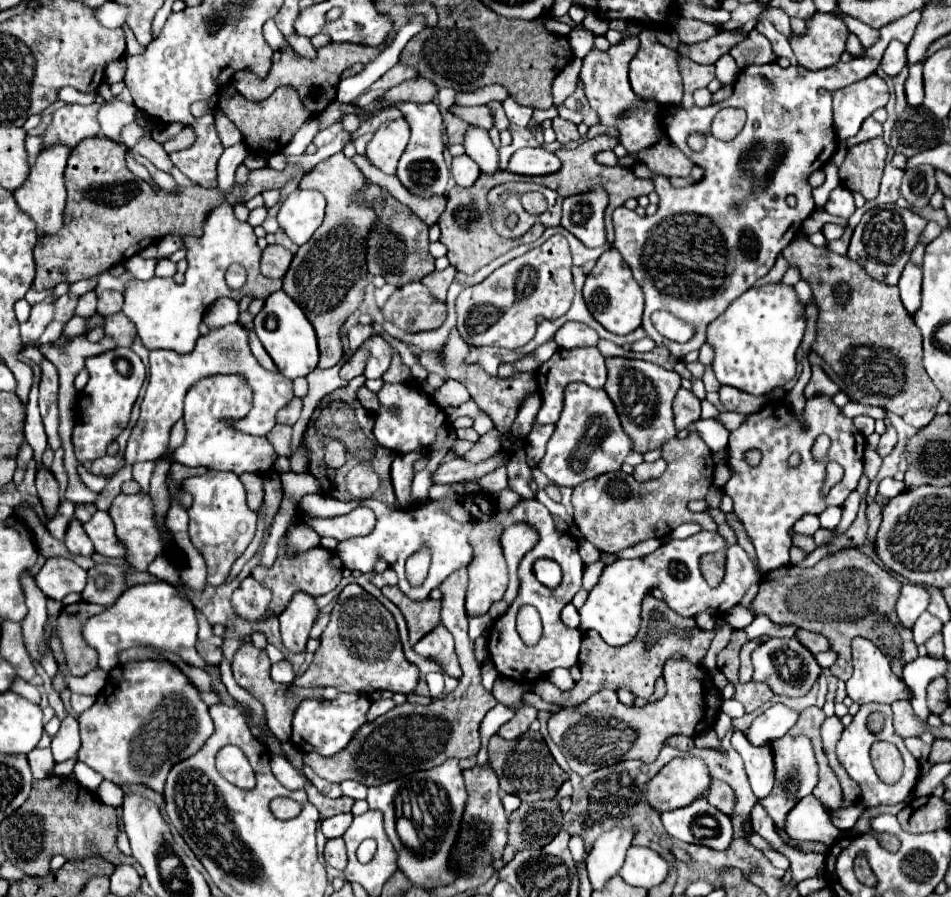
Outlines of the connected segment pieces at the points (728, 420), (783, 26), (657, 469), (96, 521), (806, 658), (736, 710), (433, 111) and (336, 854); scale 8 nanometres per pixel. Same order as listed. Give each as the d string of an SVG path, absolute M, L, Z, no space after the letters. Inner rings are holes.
M724 412L724 414L718 414L720 416L720 420L724 422L724 426L728 428L728 430L736 430L740 424L744 424L746 422L746 414L738 414L738 412Z
M768 8L758 16L759 21L764 18L771 20L775 28L790 39L793 32L790 26L790 17L785 11L780 8Z
M660 458L660 460L656 460L656 462L652 462L652 464L642 462L642 464L638 464L638 466L634 468L634 478L636 478L638 482L652 480L652 478L660 476L664 470L666 470L666 462L664 462L662 458Z
M98 510L92 516L92 520L86 522L86 524L82 524L82 526L84 526L84 532L92 540L94 550L98 554L108 556L108 558L120 558L120 556L124 556L124 546L122 546L122 542L114 534L114 522L112 522L112 518L110 518L108 512Z
M796 638L766 640L752 652L752 662L754 662L754 680L768 682L768 686L772 686L776 694L782 694L788 698L806 696L822 672L814 654L806 646L802 646L800 640Z
M724 700L722 708L720 708L724 714L728 714L730 718L740 718L744 716L744 706L740 706L740 702L736 700Z
M400 102L398 110L404 114L404 118L410 124L412 136L406 146L406 152L400 158L398 164L398 178L400 182L412 192L420 196L440 196L446 192L446 184L450 178L450 172L446 170L444 162L444 146L442 146L442 114L434 102L428 104L418 104L418 102Z
M334 838L334 840L328 840L326 848L324 848L324 858L326 858L326 864L338 868L338 870L344 870L346 868L346 846L344 846L344 840L342 838Z

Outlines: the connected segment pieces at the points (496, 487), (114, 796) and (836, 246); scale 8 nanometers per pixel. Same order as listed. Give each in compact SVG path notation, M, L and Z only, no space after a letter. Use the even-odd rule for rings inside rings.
M500 466L498 470L482 476L480 480L476 480L476 484L480 484L480 488L484 492L500 492L504 488L508 488L508 478L506 478L506 466Z
M104 780L104 782L100 784L98 792L100 792L100 802L104 802L104 804L108 804L108 806L112 806L112 808L118 808L118 806L122 806L124 794L122 794L120 786L116 786L114 782L108 782L108 780Z
M848 226L846 230L844 230L844 234L842 234L842 238L838 238L838 240L834 240L834 242L830 242L828 244L828 248L832 250L832 252L836 252L836 254L846 254L846 250L848 250L848 244L850 244L850 236L852 236L852 228Z

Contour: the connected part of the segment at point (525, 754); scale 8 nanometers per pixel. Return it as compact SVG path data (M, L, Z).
M534 730L524 732L516 740L504 740L500 736L492 736L488 742L488 756L490 756L492 770L500 778L500 788L508 794L518 796L524 802L556 798L560 786L570 778L552 758L542 734Z

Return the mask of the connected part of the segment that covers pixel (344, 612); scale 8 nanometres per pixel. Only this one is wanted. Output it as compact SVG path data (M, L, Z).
M348 584L330 614L330 624L320 638L320 648L314 654L310 668L304 676L296 678L294 684L302 688L334 686L340 692L356 694L368 694L374 690L410 694L418 684L418 668L402 654L392 614L362 586Z

